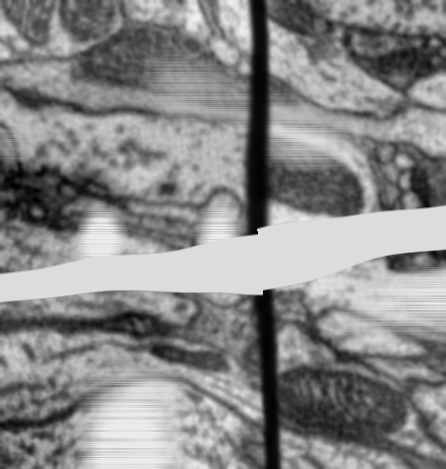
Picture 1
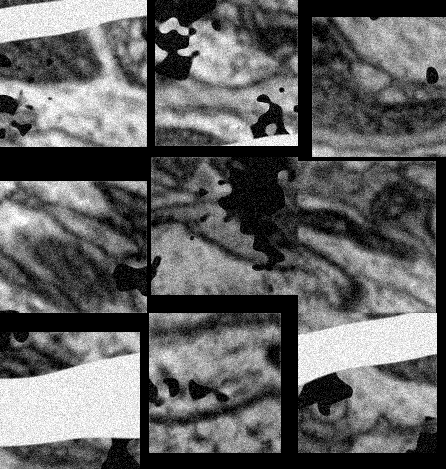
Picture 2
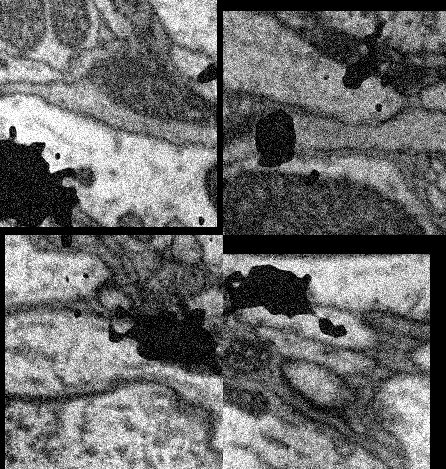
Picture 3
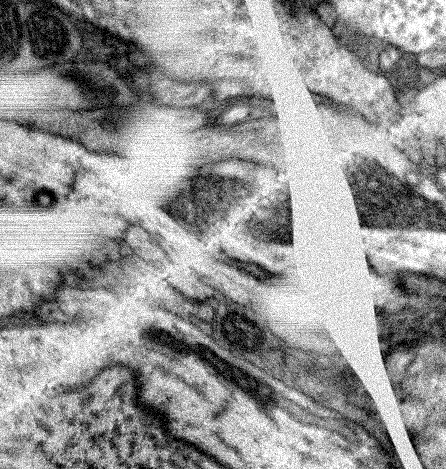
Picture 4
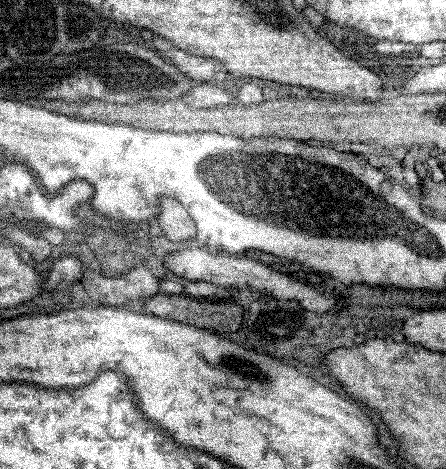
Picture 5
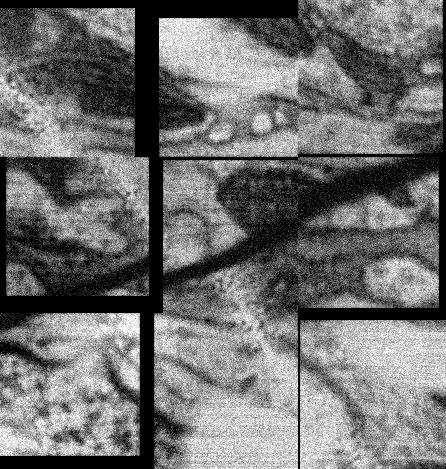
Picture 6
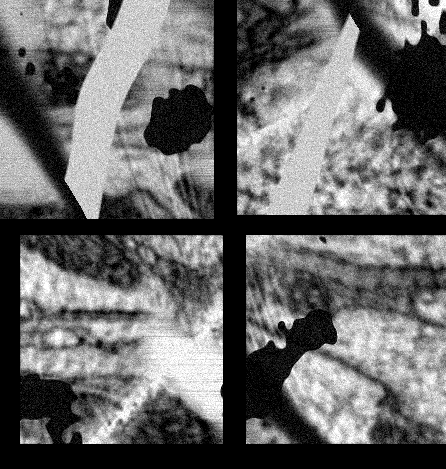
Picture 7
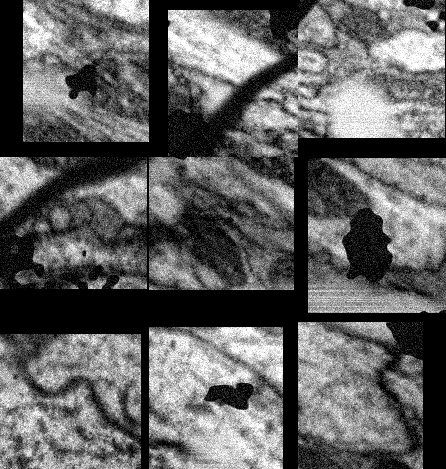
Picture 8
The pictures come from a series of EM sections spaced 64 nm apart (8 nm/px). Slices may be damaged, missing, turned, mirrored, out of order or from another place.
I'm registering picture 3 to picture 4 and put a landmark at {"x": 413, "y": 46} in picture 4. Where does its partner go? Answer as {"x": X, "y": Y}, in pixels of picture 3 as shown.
{"x": 407, "y": 48}

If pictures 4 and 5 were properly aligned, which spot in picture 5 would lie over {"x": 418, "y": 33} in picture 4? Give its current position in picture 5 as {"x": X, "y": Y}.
{"x": 418, "y": 24}

